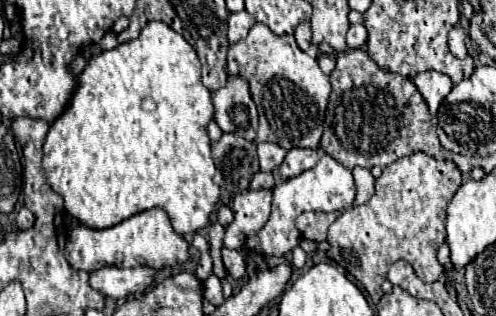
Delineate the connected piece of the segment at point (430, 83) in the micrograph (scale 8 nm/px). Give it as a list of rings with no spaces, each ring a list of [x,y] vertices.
[[[434,70],[426,72],[426,74],[416,74],[414,84],[418,88],[418,92],[422,94],[422,98],[426,100],[430,114],[436,114],[440,102],[448,96],[448,92],[452,90],[452,82],[448,76],[438,74]]]

